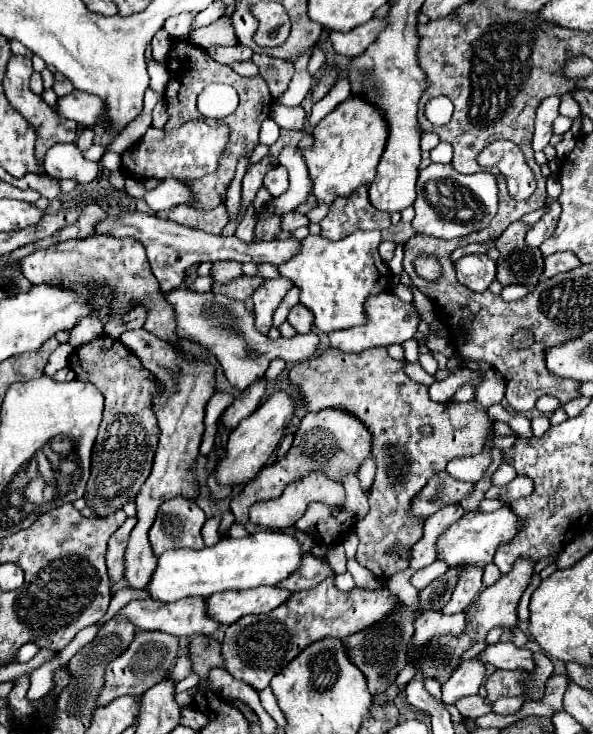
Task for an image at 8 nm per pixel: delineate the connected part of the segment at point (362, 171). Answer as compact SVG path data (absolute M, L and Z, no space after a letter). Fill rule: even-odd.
M350 96L318 122L312 136L314 144L304 148L302 156L312 178L313 194L320 202L314 210L308 212L308 218L312 224L318 224L328 214L328 206L336 197L348 196L360 184L370 184L374 180L376 166L388 138L388 122L376 104L372 106L362 96Z

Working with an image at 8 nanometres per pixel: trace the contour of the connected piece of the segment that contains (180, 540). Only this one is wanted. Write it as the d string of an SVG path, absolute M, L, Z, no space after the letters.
M176 496L166 500L156 516L156 522L150 528L150 544L156 556L174 548L192 548L202 550L202 526L206 522L204 512L196 506L194 500Z

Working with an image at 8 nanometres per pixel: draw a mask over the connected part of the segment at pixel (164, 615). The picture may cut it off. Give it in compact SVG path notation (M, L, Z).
M184 598L184 600L176 600L176 602L160 602L160 600L134 600L128 606L124 606L120 610L120 614L124 614L128 620L132 620L132 624L138 630L160 630L172 636L210 636L214 632L218 632L218 628L222 626L218 620L214 620L212 616L208 616L206 610L206 600L204 598Z

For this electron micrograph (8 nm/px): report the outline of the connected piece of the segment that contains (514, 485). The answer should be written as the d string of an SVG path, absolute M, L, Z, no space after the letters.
M516 476L512 482L504 484L504 486L492 486L486 492L486 498L500 498L504 502L512 502L520 496L528 496L534 490L534 482L530 478L524 476Z

